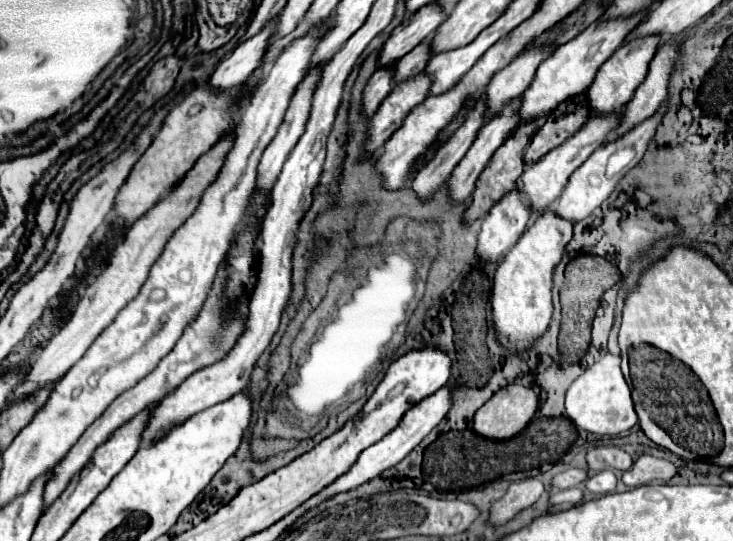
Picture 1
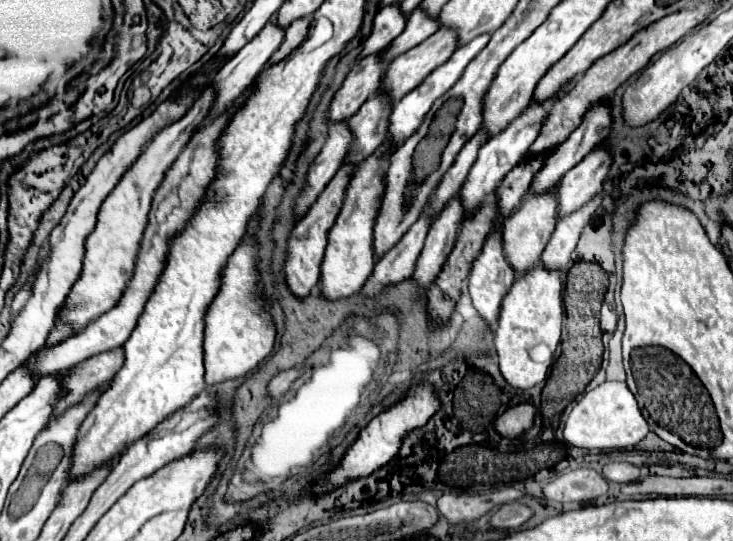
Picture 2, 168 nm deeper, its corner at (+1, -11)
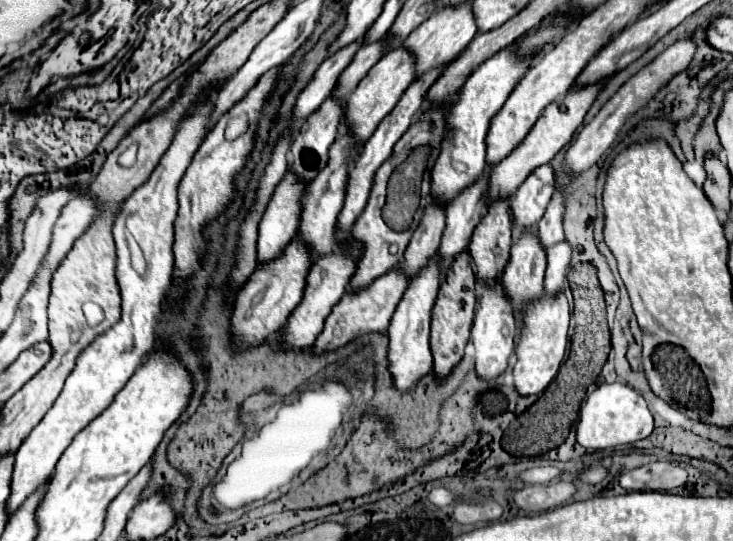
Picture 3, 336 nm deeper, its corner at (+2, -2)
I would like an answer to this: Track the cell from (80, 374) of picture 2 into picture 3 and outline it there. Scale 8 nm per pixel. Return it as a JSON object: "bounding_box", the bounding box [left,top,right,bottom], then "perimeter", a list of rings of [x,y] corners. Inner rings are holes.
{"bounding_box":[6,95,214,515],"perimeter":[[[214,95],[212,99],[206,99],[206,103],[202,101],[198,109],[194,109],[190,115],[186,115],[186,119],[182,119],[176,131],[174,143],[170,145],[166,155],[162,155],[150,179],[126,199],[122,211],[114,221],[112,233],[114,233],[116,253],[118,253],[116,277],[122,293],[122,319],[82,351],[54,407],[46,413],[40,425],[28,435],[28,439],[18,449],[16,461],[14,461],[14,475],[12,475],[12,495],[6,501],[8,515],[12,515],[38,487],[50,481],[50,475],[54,475],[54,467],[58,459],[62,457],[66,447],[72,443],[74,435],[82,431],[82,427],[86,427],[90,419],[96,419],[106,407],[110,407],[110,403],[114,401],[114,395],[118,393],[116,387],[122,389],[128,383],[130,375],[134,375],[136,367],[142,363],[144,355],[154,345],[154,323],[160,315],[160,301],[170,287],[172,269],[174,269],[172,245],[174,245],[174,221],[178,215],[176,187],[186,167],[190,165],[190,159],[194,157],[198,145],[202,143],[202,135],[206,133],[206,121],[212,113],[212,103],[214,103]],[[130,241],[140,245],[146,259],[146,273],[138,273],[134,269]]]}

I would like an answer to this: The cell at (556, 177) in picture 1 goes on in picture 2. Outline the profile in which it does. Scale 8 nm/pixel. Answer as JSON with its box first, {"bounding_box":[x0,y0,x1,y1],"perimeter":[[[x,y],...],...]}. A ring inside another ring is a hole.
{"bounding_box":[503,188,559,272],"perimeter":[[[551,188],[543,194],[529,190],[523,198],[523,204],[515,212],[505,216],[505,220],[503,220],[503,248],[505,248],[507,260],[513,264],[513,268],[517,272],[523,272],[523,270],[539,264],[539,256],[541,256],[541,252],[543,252],[543,248],[545,248],[547,240],[551,238],[551,232],[557,224],[557,210],[559,210],[559,206],[555,204],[555,188]]]}

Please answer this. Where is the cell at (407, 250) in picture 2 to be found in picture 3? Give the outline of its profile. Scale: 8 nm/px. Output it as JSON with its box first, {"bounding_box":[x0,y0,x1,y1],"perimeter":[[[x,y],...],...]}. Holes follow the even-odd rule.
{"bounding_box":[314,269,408,355],"perimeter":[[[392,269],[386,275],[378,277],[370,287],[356,291],[356,293],[354,291],[344,293],[340,303],[334,305],[332,313],[328,315],[322,335],[314,343],[314,355],[324,355],[328,351],[336,351],[340,347],[346,347],[354,339],[368,335],[368,333],[386,333],[390,319],[392,319],[392,313],[396,311],[396,305],[400,303],[406,287],[408,287],[406,275],[398,269]]]}

